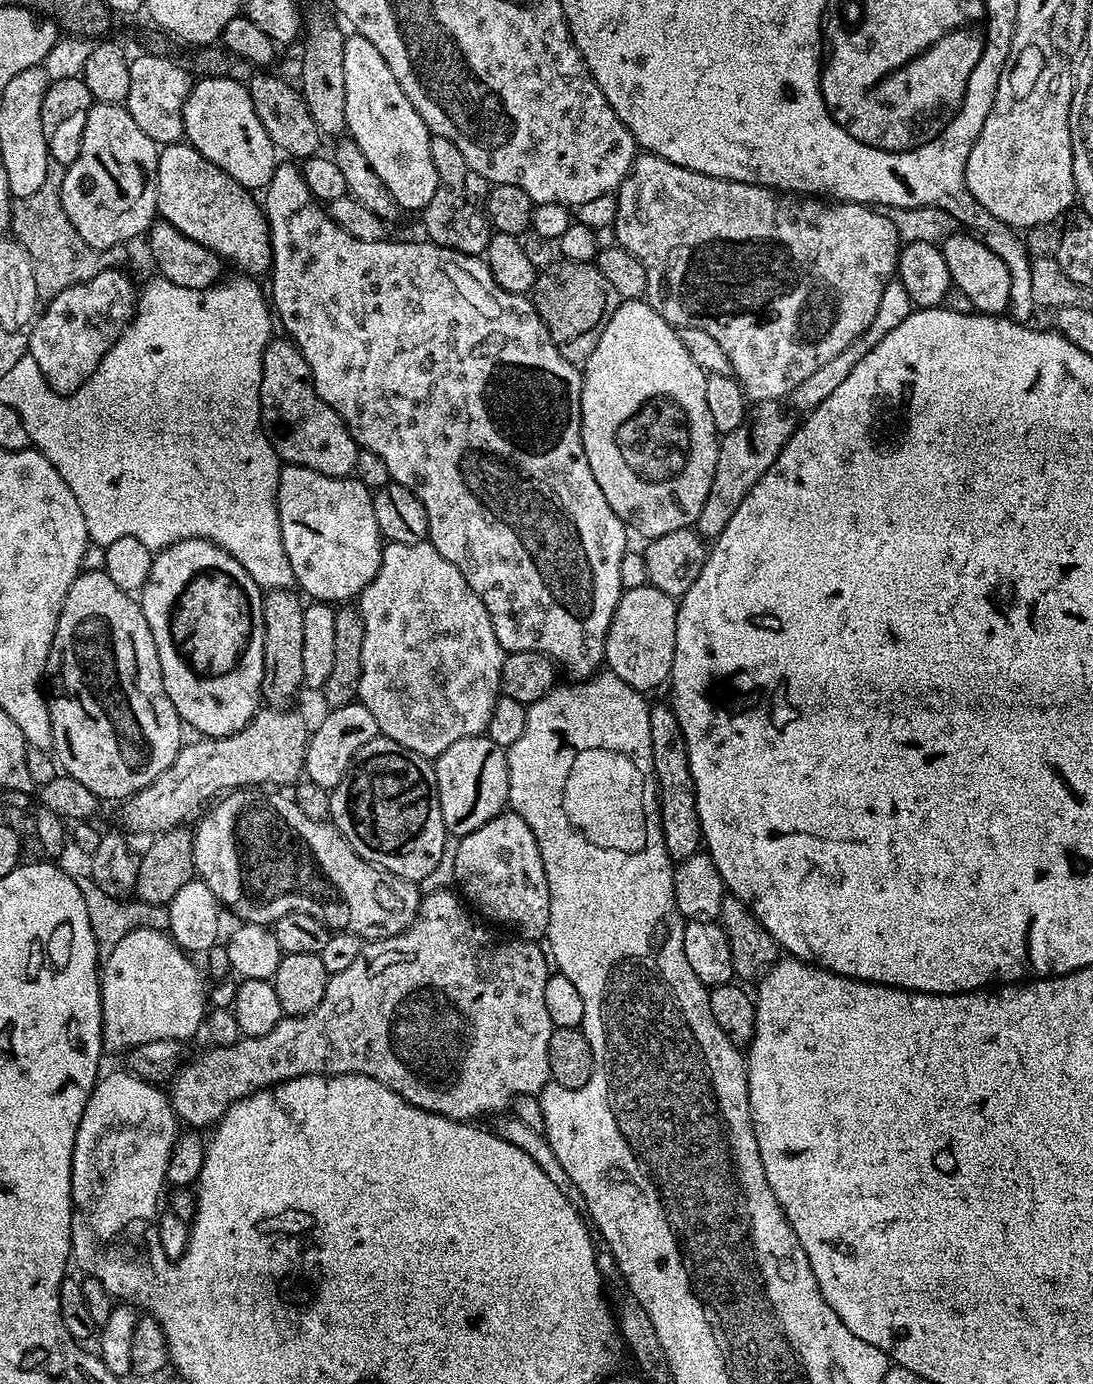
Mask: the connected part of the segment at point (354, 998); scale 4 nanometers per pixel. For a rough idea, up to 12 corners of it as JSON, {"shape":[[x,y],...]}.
{"shape":[[455,891],[313,1012],[189,1059],[189,1129],[299,1076],[447,1120],[552,1074],[550,960]]}

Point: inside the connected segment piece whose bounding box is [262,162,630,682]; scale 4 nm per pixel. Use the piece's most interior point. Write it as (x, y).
(455, 383)

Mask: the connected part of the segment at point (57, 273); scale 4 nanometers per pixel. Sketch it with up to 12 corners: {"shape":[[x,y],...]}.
{"shape":[[64,164],[12,205],[37,297],[123,265],[125,245],[94,248],[62,207]]}

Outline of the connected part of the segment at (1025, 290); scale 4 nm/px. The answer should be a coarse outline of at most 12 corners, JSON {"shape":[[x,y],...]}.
{"shape":[[956,168],[948,211],[1010,270],[1011,319],[1031,321],[1032,261],[1017,229],[994,218]]}

